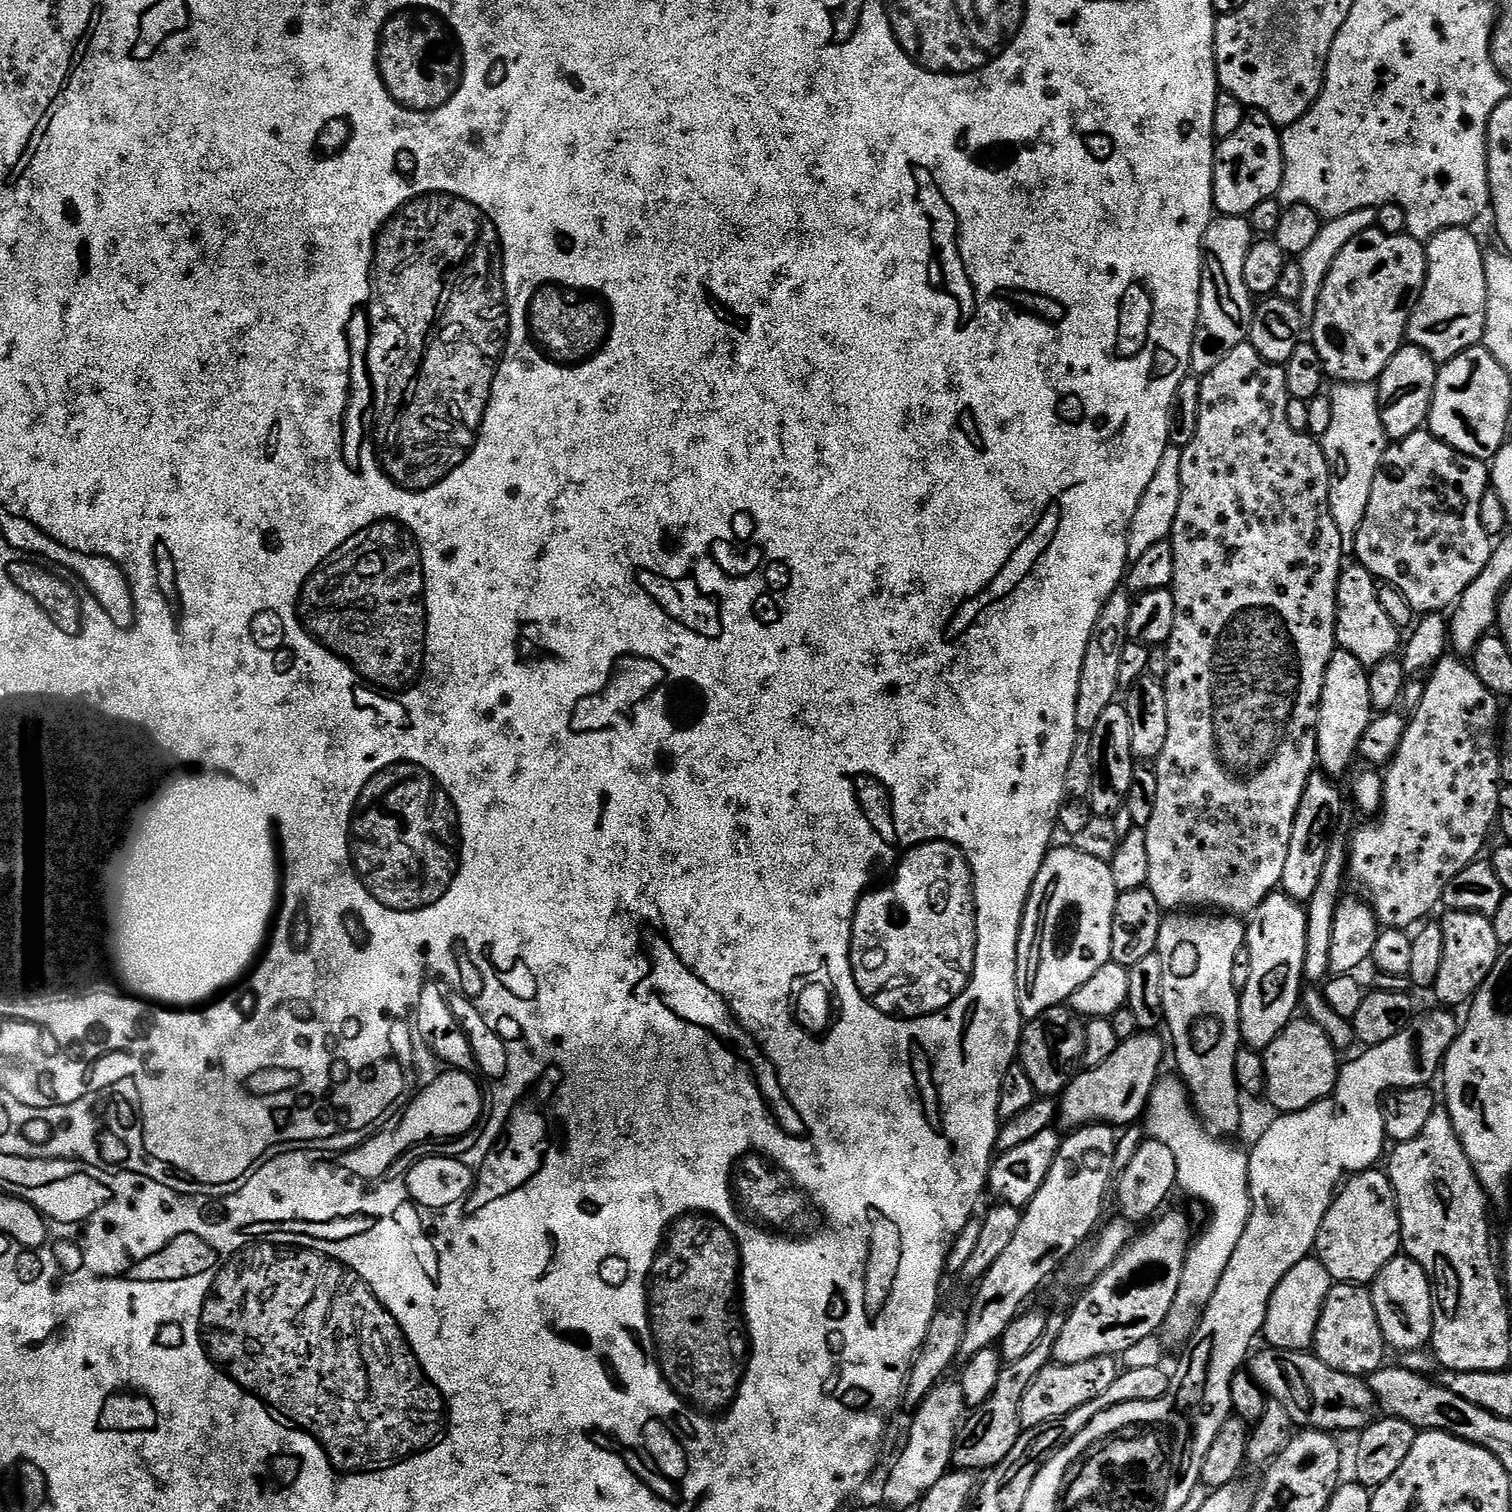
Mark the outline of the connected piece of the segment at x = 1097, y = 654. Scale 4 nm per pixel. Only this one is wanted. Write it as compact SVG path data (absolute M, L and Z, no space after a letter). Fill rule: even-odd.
M1118 590L1102 606L1102 614L1098 614L1098 622L1094 622L1094 630L1090 634L1090 642L1086 646L1086 658L1082 658L1082 674L1078 682L1078 702L1076 703L1076 731L1090 734L1098 723L1098 717L1106 710L1106 706L1117 703L1116 692L1121 691L1118 682L1118 670L1122 666L1122 650L1130 643L1130 610L1133 597L1127 591Z

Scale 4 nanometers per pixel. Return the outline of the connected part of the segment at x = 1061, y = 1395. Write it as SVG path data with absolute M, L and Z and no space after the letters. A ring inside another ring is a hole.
M1098 1356L1077 1364L1049 1363L1030 1386L1022 1394L1022 1402L1018 1406L1018 1418L1021 1429L1042 1426L1051 1420L1060 1420L1070 1410L1078 1410L1078 1406L1086 1406L1086 1402L1094 1402L1098 1394L1106 1394L1110 1386L1120 1377L1121 1365L1115 1356Z

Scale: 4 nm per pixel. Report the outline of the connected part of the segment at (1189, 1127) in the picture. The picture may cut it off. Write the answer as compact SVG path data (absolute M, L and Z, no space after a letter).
M1176 1078L1157 1080L1148 1100L1147 1120L1147 1135L1162 1142L1162 1146L1170 1146L1174 1154L1179 1191L1201 1200L1209 1212L1204 1233L1197 1240L1195 1237L1191 1241L1188 1257L1184 1260L1182 1282L1178 1282L1174 1306L1170 1306L1170 1314L1166 1314L1162 1329L1166 1343L1183 1345L1196 1333L1210 1298L1214 1298L1214 1290L1218 1290L1218 1282L1222 1282L1222 1274L1230 1263L1230 1257L1234 1255L1234 1250L1238 1250L1238 1238L1242 1238L1242 1230L1246 1230L1252 1209L1248 1185L1248 1152L1228 1144L1232 1142L1227 1139L1217 1138L1204 1127L1190 1103L1187 1087Z

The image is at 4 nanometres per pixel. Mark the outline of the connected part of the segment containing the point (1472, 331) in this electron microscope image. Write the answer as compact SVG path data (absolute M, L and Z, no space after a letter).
M1467 227L1447 228L1438 234L1434 234L1431 240L1427 241L1426 251L1428 253L1428 273L1426 274L1426 282L1423 290L1420 291L1420 297L1417 298L1416 304L1412 307L1412 314L1408 317L1408 334L1407 339L1411 343L1416 344L1423 352L1428 352L1433 360L1437 362L1447 362L1453 360L1458 354L1462 354L1468 348L1475 348L1483 341L1484 327L1486 326L1486 270L1484 269L1485 249L1480 248L1480 244L1476 241L1476 236Z

